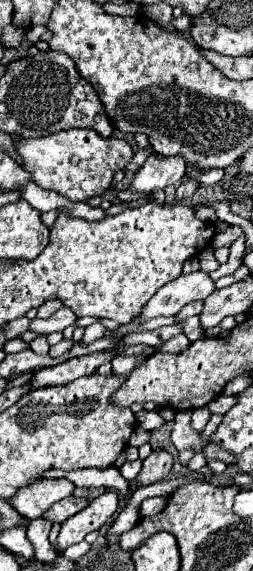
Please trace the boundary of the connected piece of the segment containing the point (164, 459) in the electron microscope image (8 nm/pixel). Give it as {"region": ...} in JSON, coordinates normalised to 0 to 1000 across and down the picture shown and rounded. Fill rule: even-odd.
{"region":[[[597,790],[581,804],[565,804],[565,821],[542,832],[542,853],[573,853],[621,842],[644,842],[684,818],[684,800],[660,790]]]}

